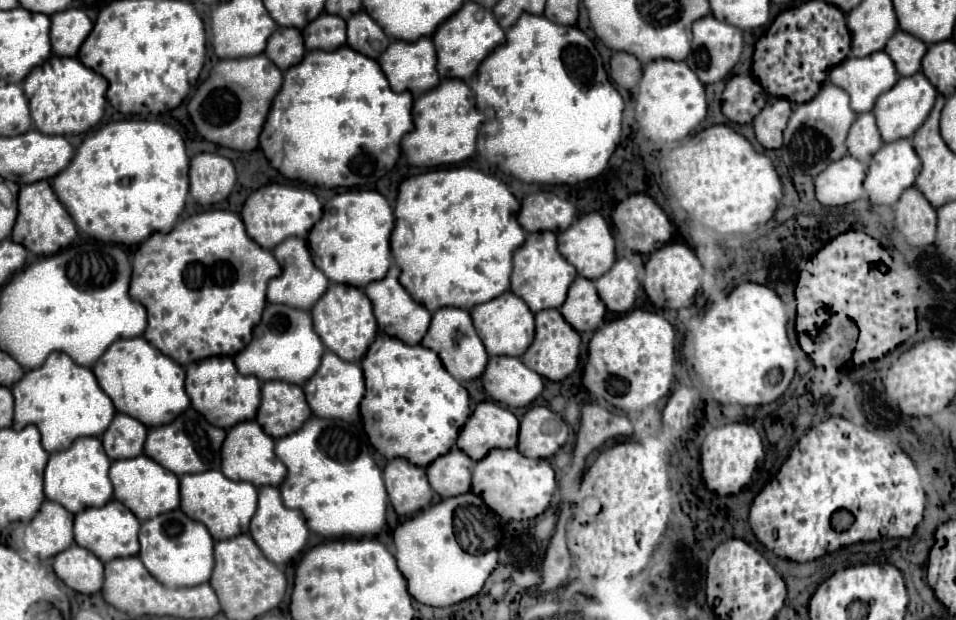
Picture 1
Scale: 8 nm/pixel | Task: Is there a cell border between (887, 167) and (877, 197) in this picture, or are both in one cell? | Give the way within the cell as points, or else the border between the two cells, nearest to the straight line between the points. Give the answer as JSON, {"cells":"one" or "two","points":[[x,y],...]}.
{"cells":"one","points":[[877,190]]}

